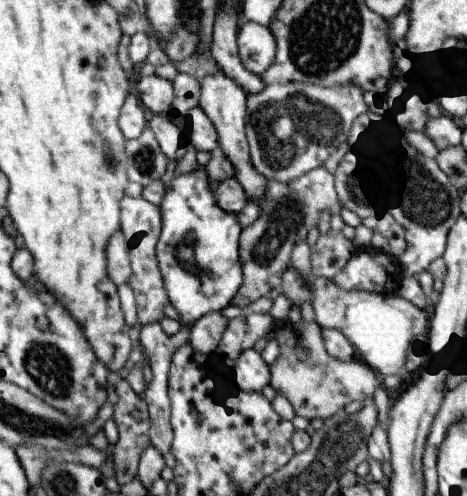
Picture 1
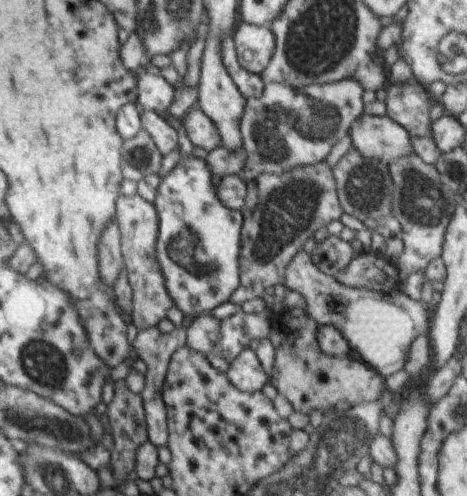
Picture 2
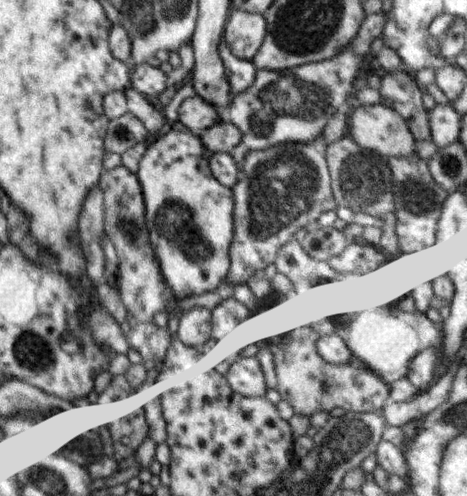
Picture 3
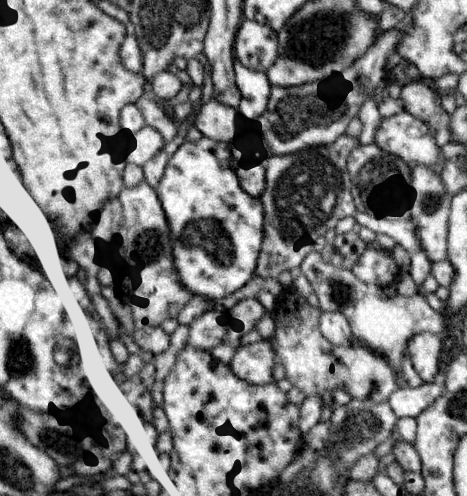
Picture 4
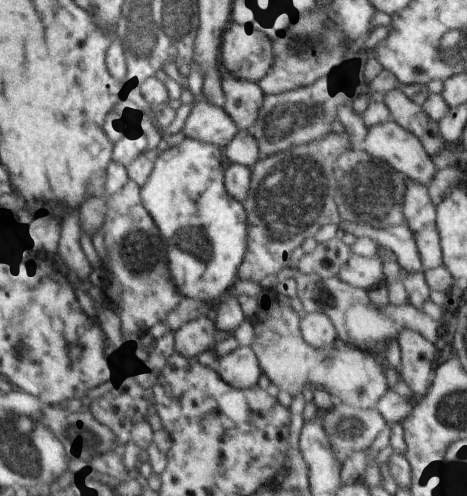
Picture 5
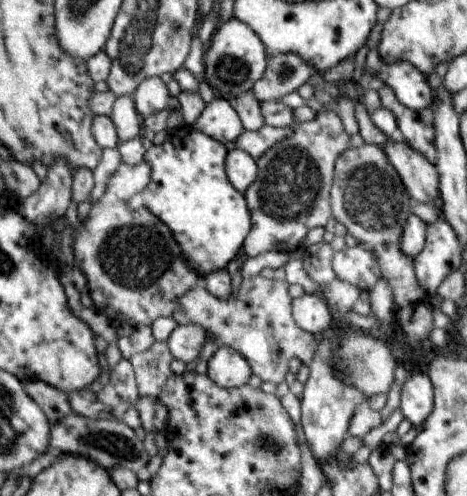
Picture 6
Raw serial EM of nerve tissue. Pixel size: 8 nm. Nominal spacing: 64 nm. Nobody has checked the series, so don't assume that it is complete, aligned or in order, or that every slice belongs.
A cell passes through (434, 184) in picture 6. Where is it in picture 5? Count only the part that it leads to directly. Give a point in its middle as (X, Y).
(388, 141)

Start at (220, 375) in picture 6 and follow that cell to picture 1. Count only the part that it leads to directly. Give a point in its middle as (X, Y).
(250, 374)

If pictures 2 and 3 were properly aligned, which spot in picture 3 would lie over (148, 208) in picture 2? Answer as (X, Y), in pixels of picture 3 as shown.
(135, 183)

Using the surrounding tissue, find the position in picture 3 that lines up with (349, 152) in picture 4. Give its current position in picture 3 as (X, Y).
(328, 145)

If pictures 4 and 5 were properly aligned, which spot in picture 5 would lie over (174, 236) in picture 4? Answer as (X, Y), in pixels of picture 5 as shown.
(162, 241)

